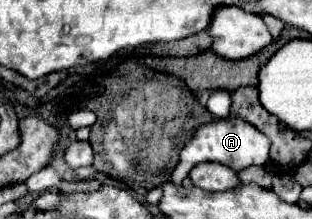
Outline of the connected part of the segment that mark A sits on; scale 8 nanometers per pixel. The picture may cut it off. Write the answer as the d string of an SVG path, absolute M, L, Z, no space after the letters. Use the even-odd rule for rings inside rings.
M241 117L215 119L211 123L205 123L185 143L185 147L181 151L181 161L171 175L171 183L181 187L181 181L189 173L189 169L197 163L203 163L203 161L215 161L215 163L227 165L233 171L241 171L251 165L265 165L269 161L269 139L257 127L243 121Z

